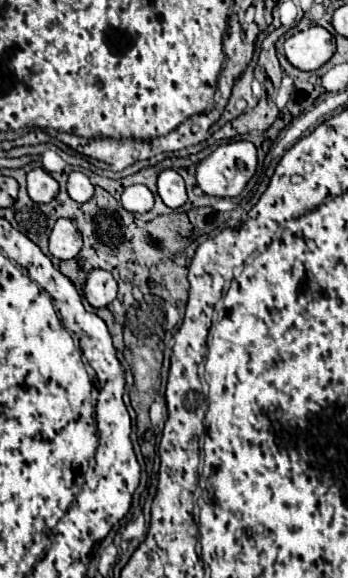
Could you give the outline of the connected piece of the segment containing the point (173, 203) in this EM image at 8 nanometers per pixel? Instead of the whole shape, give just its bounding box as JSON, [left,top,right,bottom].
[157,169,187,209]

